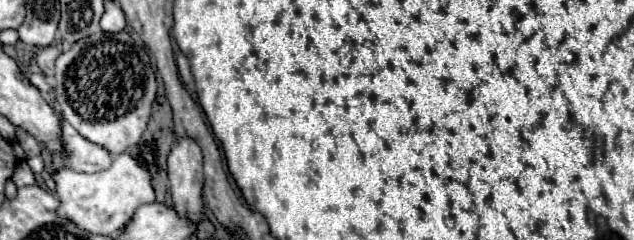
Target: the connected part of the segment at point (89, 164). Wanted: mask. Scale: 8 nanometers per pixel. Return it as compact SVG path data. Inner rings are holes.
M63 121L61 137L63 137L65 151L61 157L53 159L55 169L69 167L83 173L95 173L95 171L109 169L109 165L113 163L113 155L105 147L81 137L67 121Z

